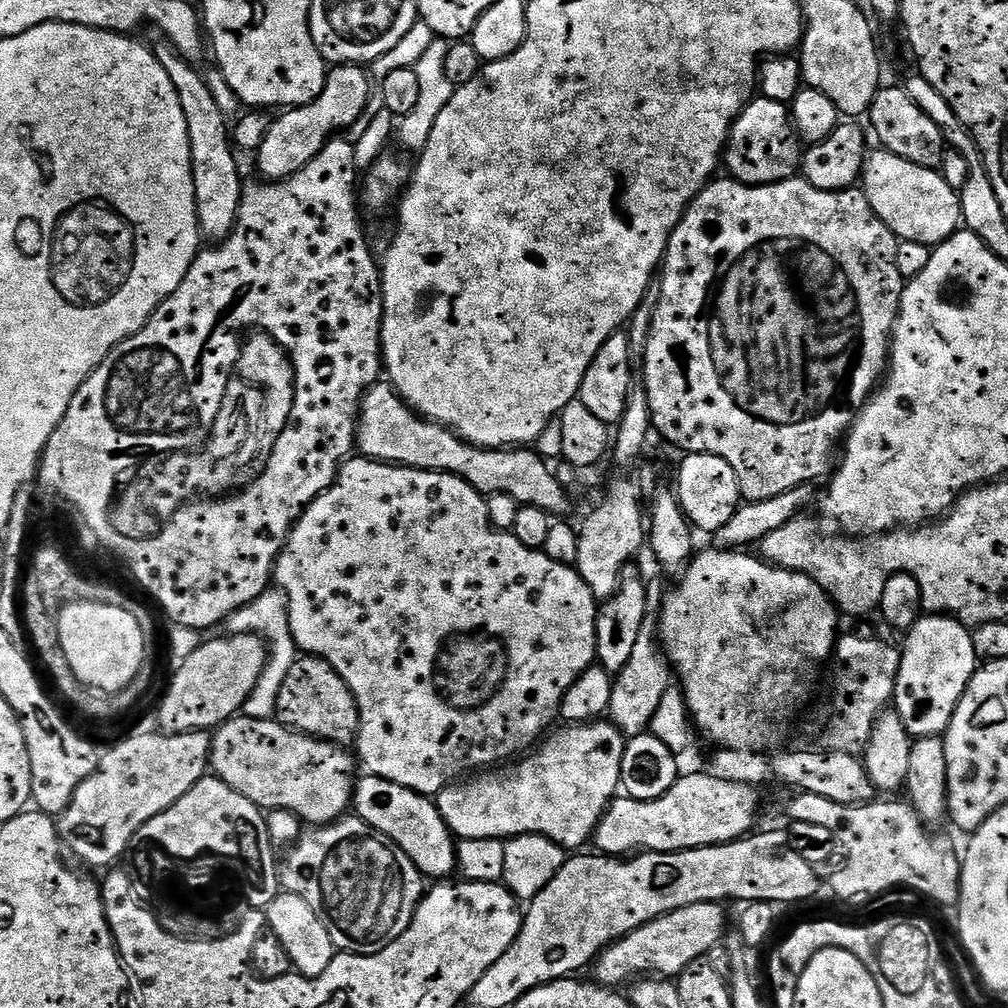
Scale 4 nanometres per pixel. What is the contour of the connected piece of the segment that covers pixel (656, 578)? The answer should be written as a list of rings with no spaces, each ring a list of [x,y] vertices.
[[[645,542],[634,557],[634,562],[644,579],[647,590],[646,610],[644,611],[642,629],[638,632],[637,643],[633,653],[623,670],[615,675],[611,690],[611,704],[608,716],[627,737],[641,736],[645,733],[651,718],[660,702],[664,690],[672,684],[672,670],[667,659],[658,647],[659,613],[666,595],[666,587],[662,580],[664,571],[651,543]]]

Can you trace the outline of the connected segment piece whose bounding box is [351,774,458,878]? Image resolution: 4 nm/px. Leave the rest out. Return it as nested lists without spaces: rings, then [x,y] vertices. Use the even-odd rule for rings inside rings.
[[[367,774],[355,781],[351,807],[355,815],[374,830],[386,834],[414,862],[414,866],[425,878],[448,878],[457,871],[457,841],[446,826],[442,814],[429,797],[419,792],[398,786],[386,778]]]

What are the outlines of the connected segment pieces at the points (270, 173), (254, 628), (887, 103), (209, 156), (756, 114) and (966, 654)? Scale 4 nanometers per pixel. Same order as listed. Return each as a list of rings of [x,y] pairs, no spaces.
[[[341,64],[329,71],[328,78],[324,81],[324,89],[310,103],[303,104],[300,108],[281,111],[277,115],[280,117],[269,123],[268,132],[254,156],[261,174],[264,175],[261,177],[265,181],[275,182],[285,180],[287,176],[293,176],[295,172],[302,170],[302,166],[306,166],[319,154],[324,144],[356,123],[359,116],[365,115],[366,109],[364,107],[368,104],[368,84],[370,85],[370,76],[363,67],[354,64]]]
[[[269,590],[254,598],[246,606],[233,612],[226,621],[227,631],[235,634],[238,632],[250,632],[261,637],[267,645],[268,659],[264,662],[264,669],[250,694],[250,698],[244,703],[243,715],[259,720],[271,720],[276,714],[278,702],[278,690],[282,688],[282,681],[289,673],[290,666],[298,659],[298,649],[292,631],[290,630],[290,618],[288,617],[288,603],[284,593],[279,590]]]
[[[881,86],[874,94],[872,105],[866,113],[866,120],[872,123],[872,132],[880,139],[879,147],[885,152],[892,152],[898,158],[906,158],[906,162],[914,162],[914,166],[935,168],[939,170],[944,157],[944,135],[930,119],[930,114],[910,98],[903,87],[888,88]]]
[[[163,38],[151,41],[150,47],[162,70],[166,70],[170,82],[174,82],[178,102],[182,102],[182,114],[186,114],[196,217],[200,223],[201,237],[208,242],[223,241],[236,225],[236,211],[240,205],[242,191],[240,168],[236,165],[237,153],[234,151],[230,135],[230,120],[228,124],[211,86],[200,77],[199,70],[188,65],[191,64],[189,57],[181,54],[171,42]]]
[[[753,98],[732,124],[722,153],[727,175],[744,184],[777,184],[791,180],[802,168],[802,141],[792,126],[790,108],[773,100]]]
[[[924,614],[907,629],[900,648],[894,710],[913,738],[936,738],[948,731],[954,710],[976,673],[978,661],[969,625],[947,614]]]

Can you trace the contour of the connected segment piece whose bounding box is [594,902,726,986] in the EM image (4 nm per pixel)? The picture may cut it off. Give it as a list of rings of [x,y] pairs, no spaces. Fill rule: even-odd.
[[[716,902],[691,904],[646,922],[629,936],[623,936],[616,943],[608,945],[596,957],[595,979],[605,986],[624,986],[620,984],[627,985],[633,978],[644,978],[649,974],[660,978],[679,977],[690,962],[707,957],[710,949],[725,939],[724,912],[720,907]]]

